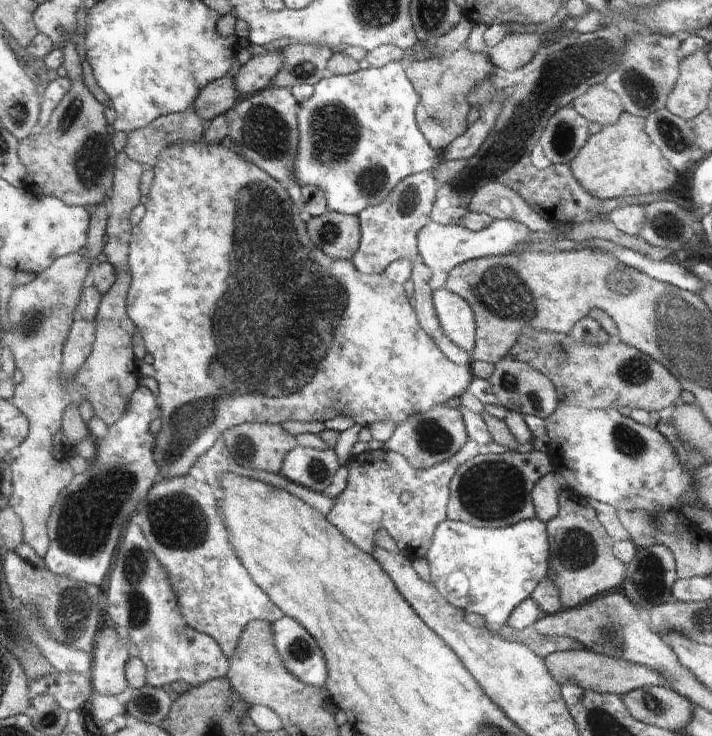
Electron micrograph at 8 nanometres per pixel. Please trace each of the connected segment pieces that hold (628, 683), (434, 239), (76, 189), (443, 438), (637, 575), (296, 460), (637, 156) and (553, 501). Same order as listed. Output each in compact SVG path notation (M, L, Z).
M584 648L550 653L544 659L549 673L553 675L561 686L564 686L566 682L571 682L585 687L586 690L598 691L600 694L610 693L621 696L648 685L664 685L664 678L658 672L654 672L652 668L648 668L648 666L640 666L638 663L628 662L623 658L598 654L594 651L587 651Z
M492 219L490 226L485 226L484 230L471 231L462 225L443 225L430 222L425 229L422 229L417 242L424 259L424 264L432 270L430 278L430 288L442 289L448 284L449 274L453 269L463 262L476 260L476 258L486 256L504 256L504 254L516 253L521 250L521 246L528 244L530 238L529 227L518 220Z
M82 76L69 78L70 90L60 104L54 108L50 120L46 126L39 130L38 134L30 135L30 138L19 140L19 156L26 166L25 189L34 194L43 194L48 197L56 197L64 204L84 206L90 212L93 207L100 205L108 199L113 188L114 160L116 150L110 142L110 134L106 130L106 118L104 118L104 105L85 86Z
M455 403L434 406L433 409L414 414L408 421L395 426L393 435L384 443L383 448L402 454L413 465L414 470L424 470L448 461L464 448L469 435L464 430L464 423Z
M652 545L648 548L637 548L634 560L627 564L626 584L620 588L627 599L642 614L648 614L653 606L672 600L670 588L678 578L677 560L673 551L667 546Z
M297 446L285 458L280 474L292 482L324 493L342 464L333 449Z
M623 112L618 122L589 136L584 148L569 162L572 176L582 188L603 200L607 197L642 196L665 192L676 184L676 169L645 130L645 117Z
M556 472L545 474L533 489L533 502L536 504L536 516L548 524L559 512L558 492L566 488L566 482Z

